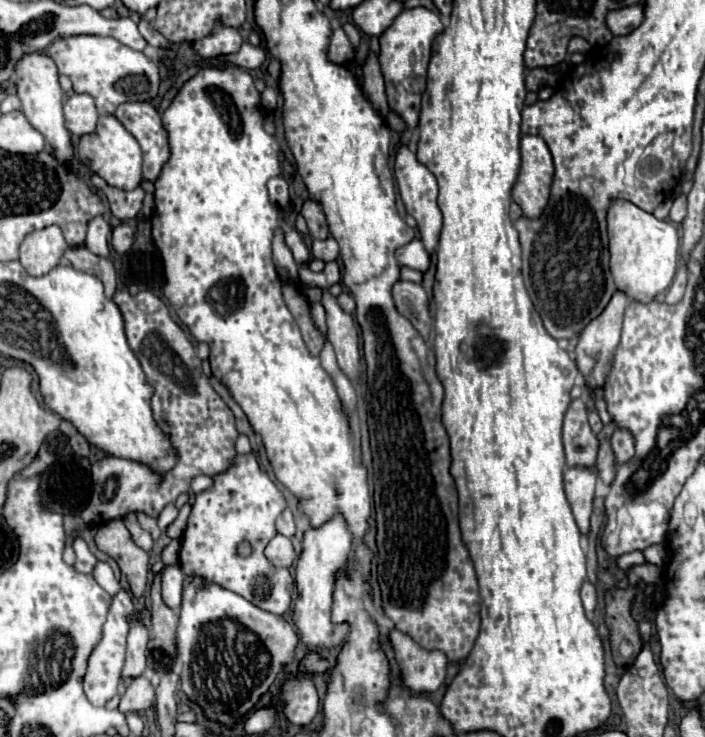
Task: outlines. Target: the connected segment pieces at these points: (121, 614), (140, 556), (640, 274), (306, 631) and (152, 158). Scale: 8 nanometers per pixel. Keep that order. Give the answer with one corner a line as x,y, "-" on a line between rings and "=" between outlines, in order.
120,590
114,598
112,598
112,606
108,612
108,620
104,624
104,634
100,644
94,648
90,660
88,660
88,672
84,676
84,692
88,696
88,700
94,706
104,706
116,692
118,692
118,684
122,680
122,666
124,666
124,652
126,652
126,636
130,630
130,622
128,622
128,614
134,612
134,602
132,596
124,590
=
110,520
102,524
96,532
96,544
102,552
106,552
118,562
122,574
130,584
132,596
140,598
148,582
148,552
144,552
132,542
124,522
=
616,200
608,208
608,236
610,270
620,292
646,304
672,284
678,266
678,232
672,222
656,220
632,202
=
336,514
320,528
308,528
302,538
302,554
296,564
296,588
298,600
294,604
292,620
298,626
306,646
324,650
340,646
348,634
348,624
332,622
332,600
334,600
334,578
348,568
348,556
352,550
352,534
344,516
=
120,104
116,108
116,114
114,114
122,126
136,138
136,142
140,144
142,148
142,176
146,180
156,180
160,176
160,170
162,170
162,164
168,160
170,156
170,150
168,150
168,140
166,140
166,130
162,126
162,120
160,120
160,114
158,110
152,106
152,104

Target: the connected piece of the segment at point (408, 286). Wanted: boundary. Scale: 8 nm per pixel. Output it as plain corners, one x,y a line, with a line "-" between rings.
400,280
394,290
394,304
402,316
406,316
414,328
428,342
432,336
432,308
428,302
428,294
420,284

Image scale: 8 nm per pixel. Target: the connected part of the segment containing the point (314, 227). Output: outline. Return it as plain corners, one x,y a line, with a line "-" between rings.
304,200
302,204
302,214
306,218
306,224
308,224
308,232
312,238
318,238
318,240
324,240
328,238
328,226
326,226
326,218
324,218
324,212
320,208
320,204
316,200

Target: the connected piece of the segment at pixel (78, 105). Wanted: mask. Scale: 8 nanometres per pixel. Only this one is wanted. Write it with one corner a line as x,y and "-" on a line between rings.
72,94
64,104
64,118
66,118
66,128
76,136
94,132
98,122
98,112
92,96

